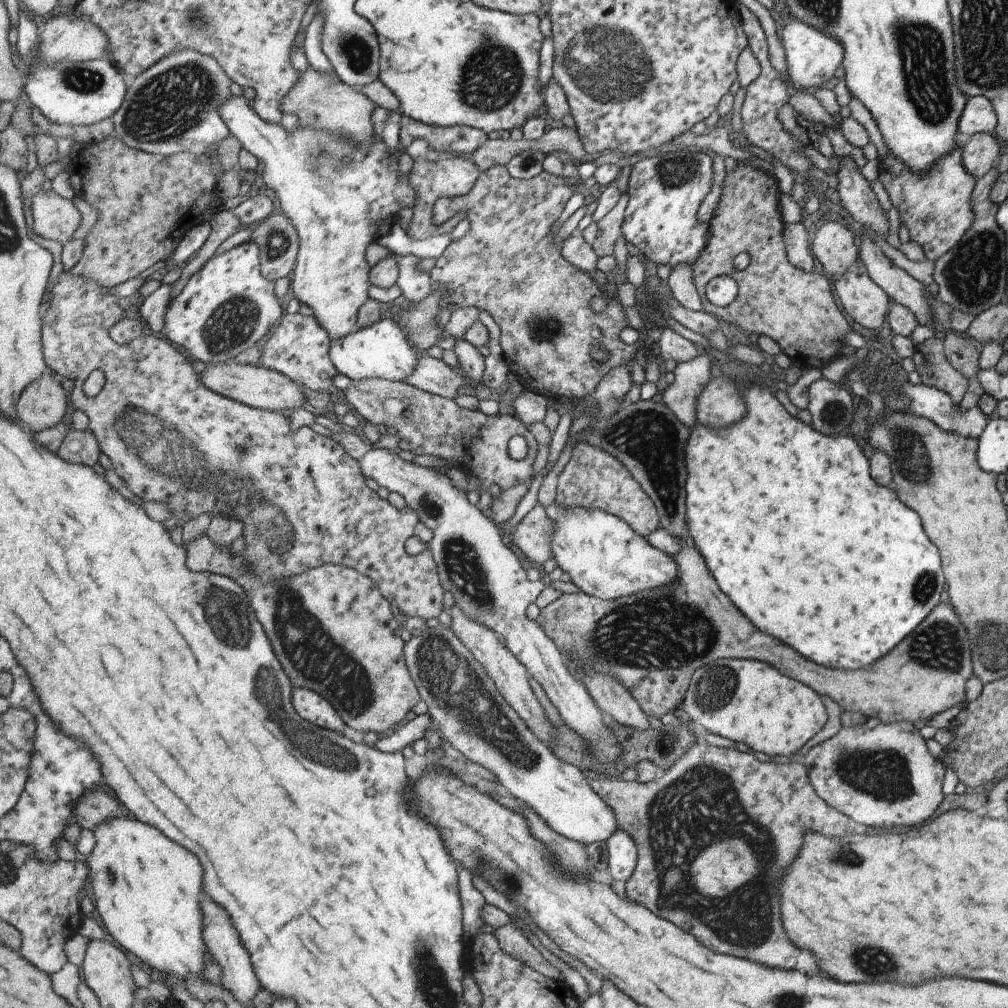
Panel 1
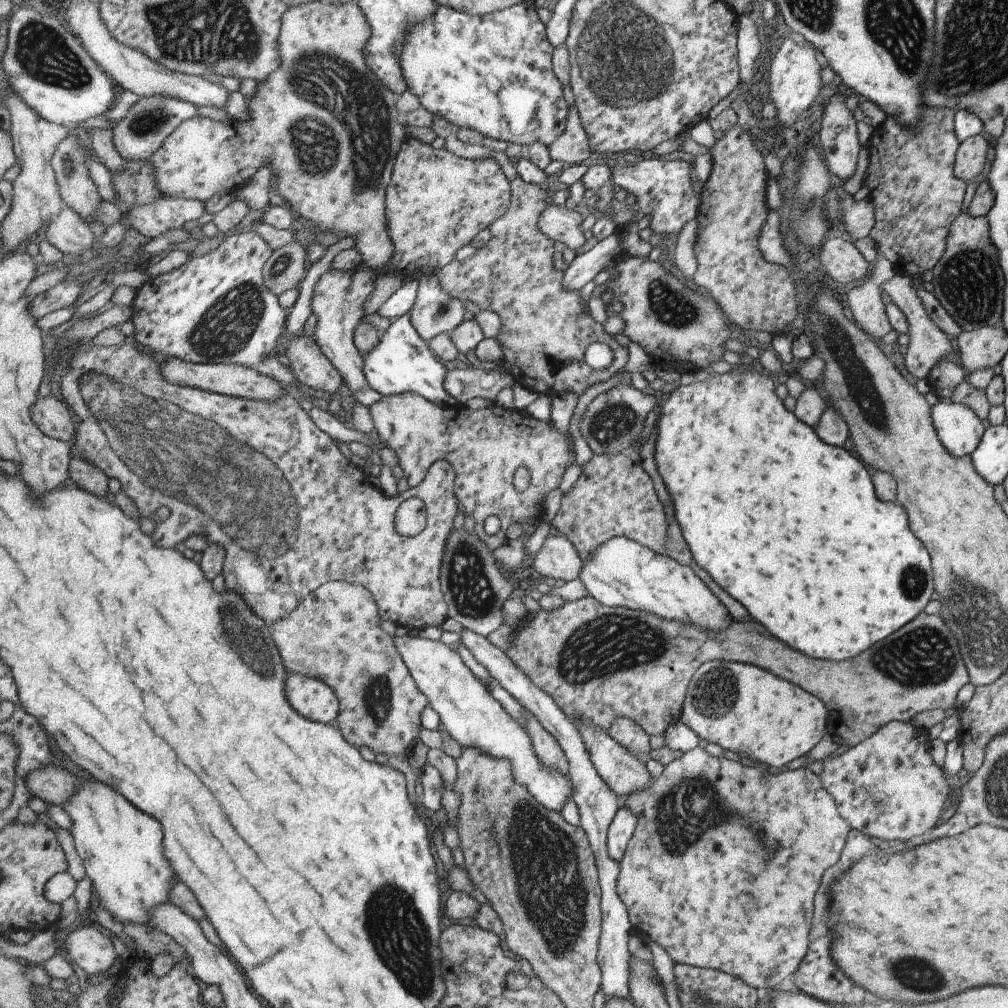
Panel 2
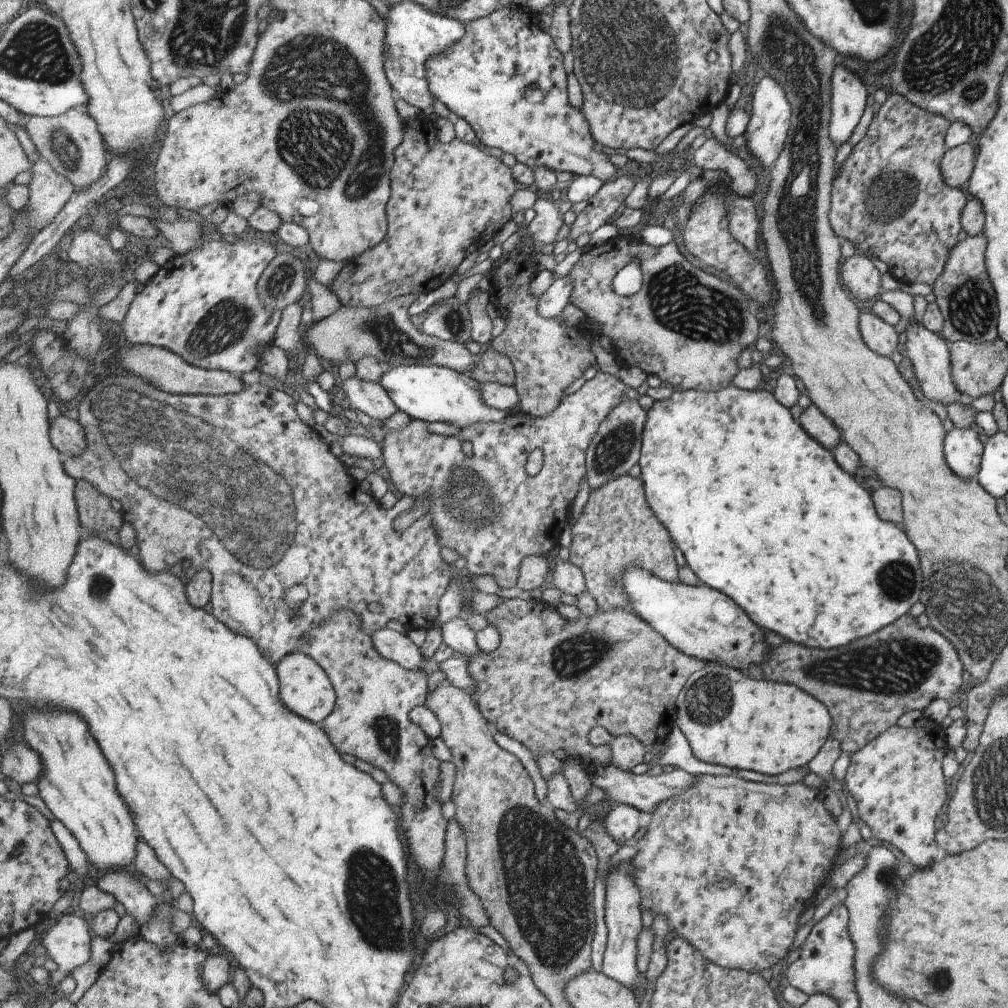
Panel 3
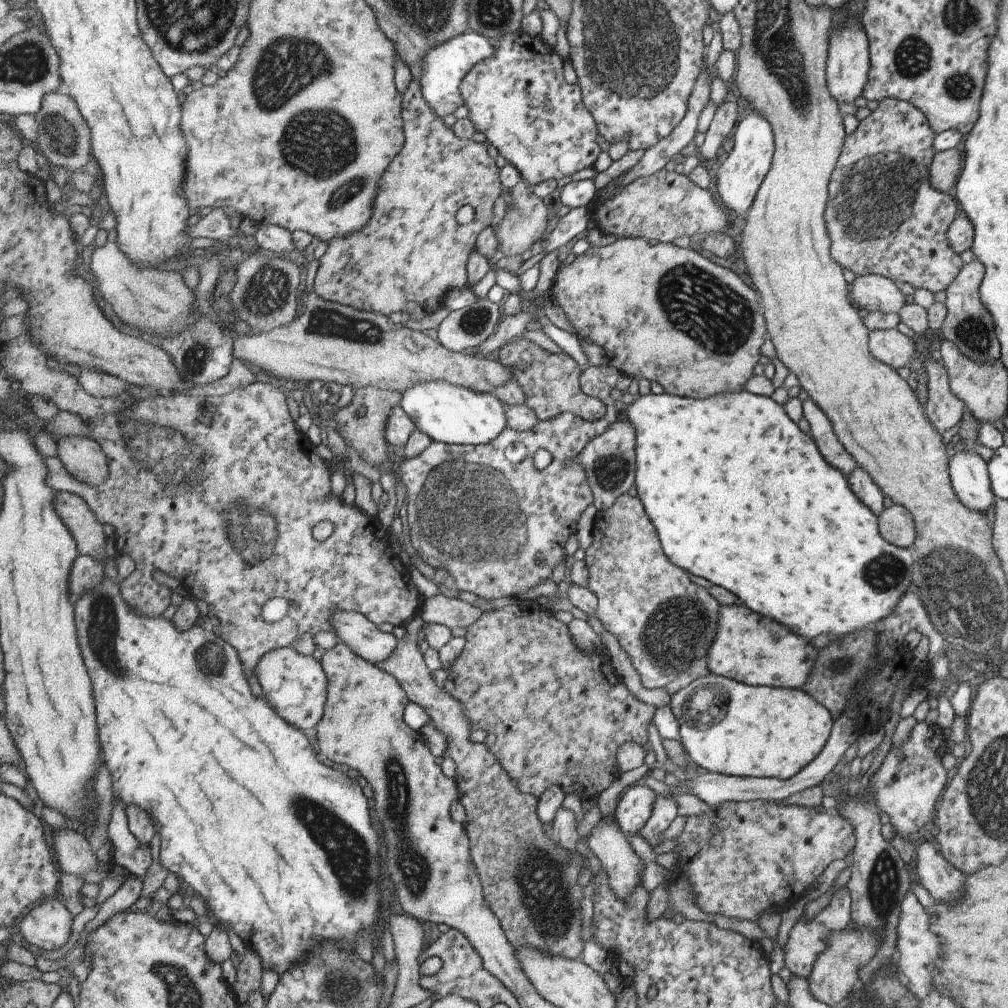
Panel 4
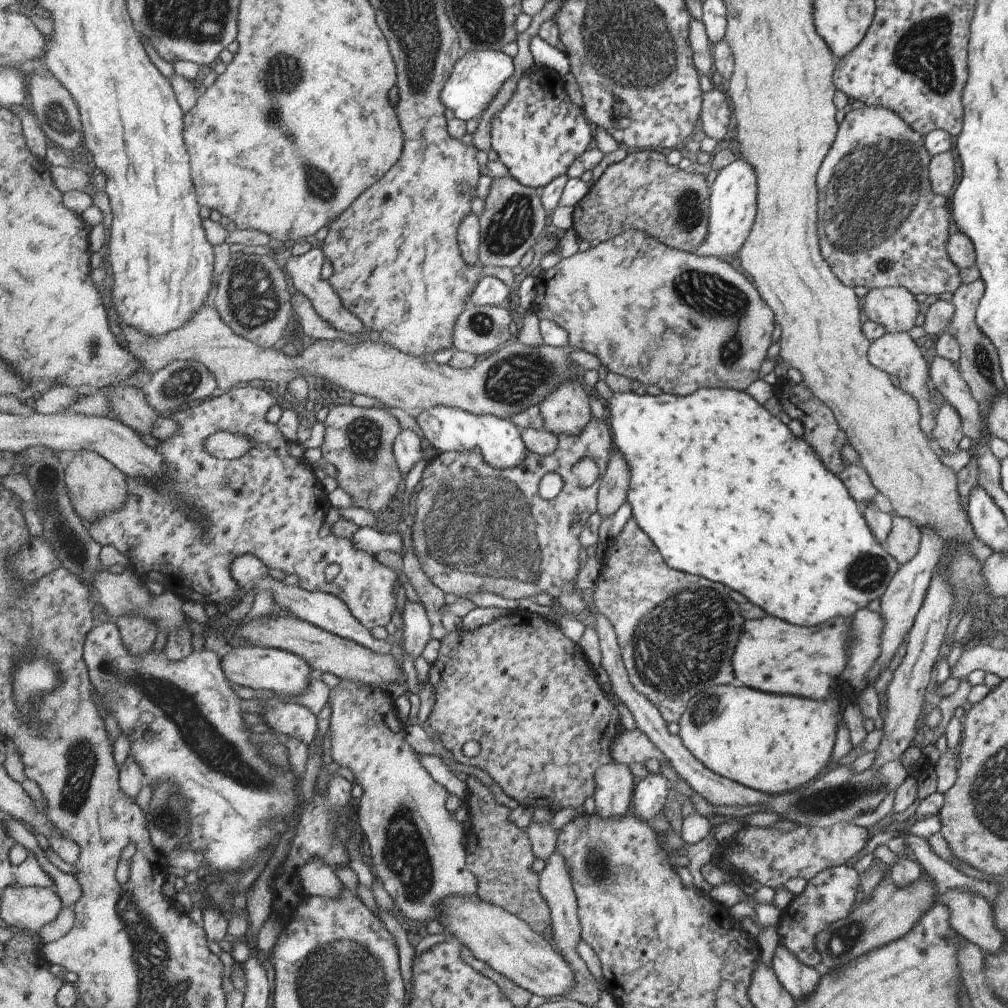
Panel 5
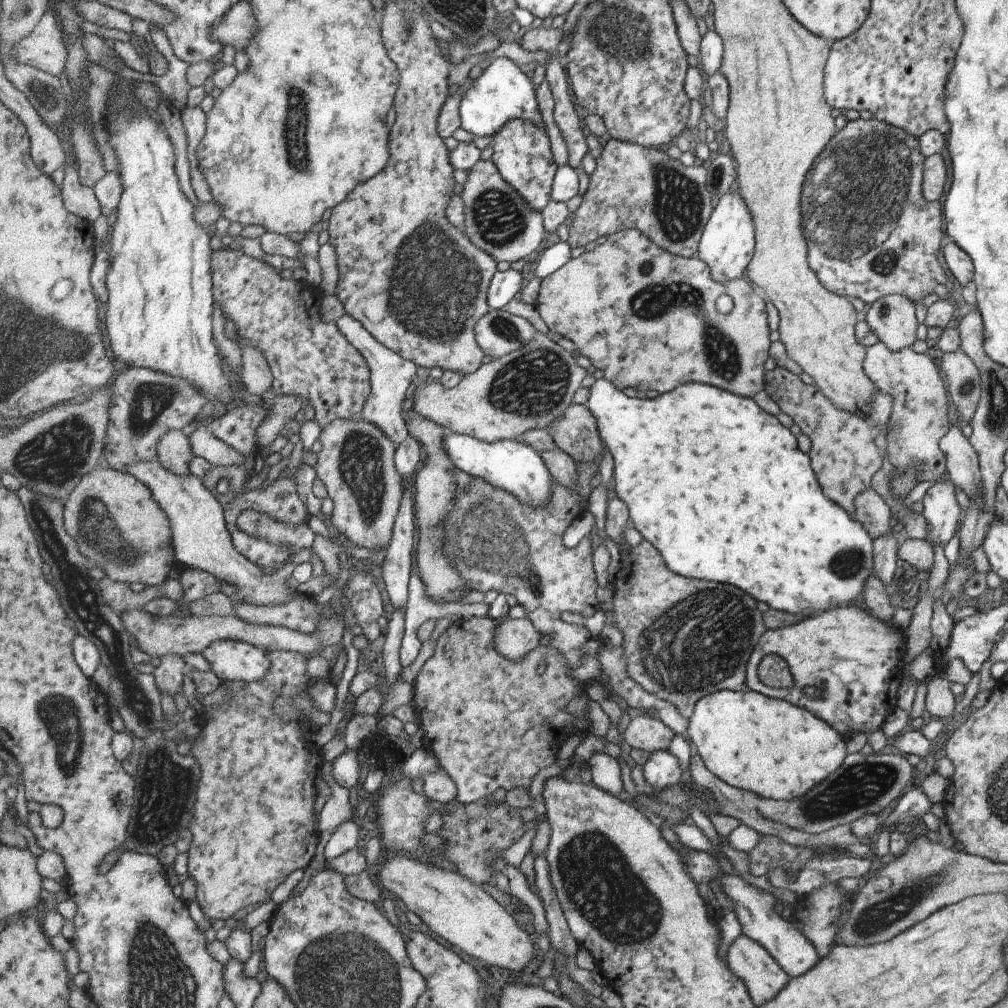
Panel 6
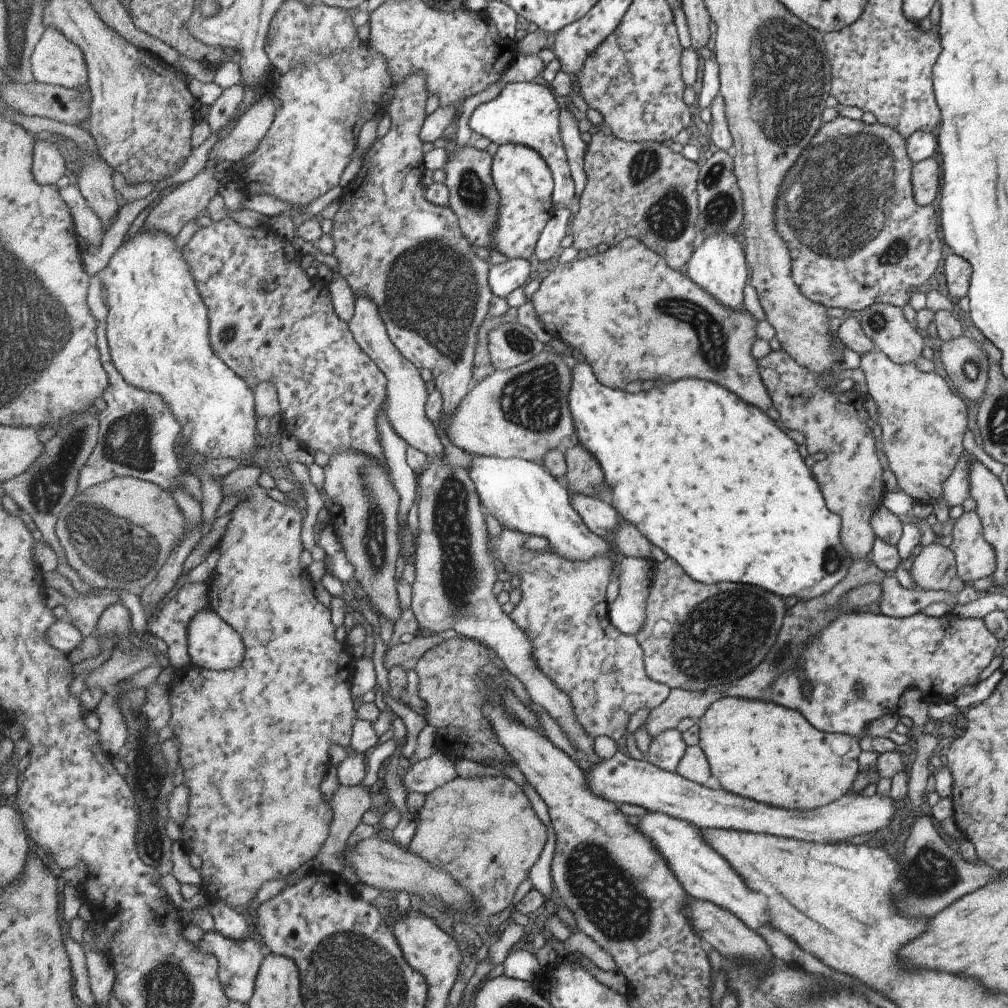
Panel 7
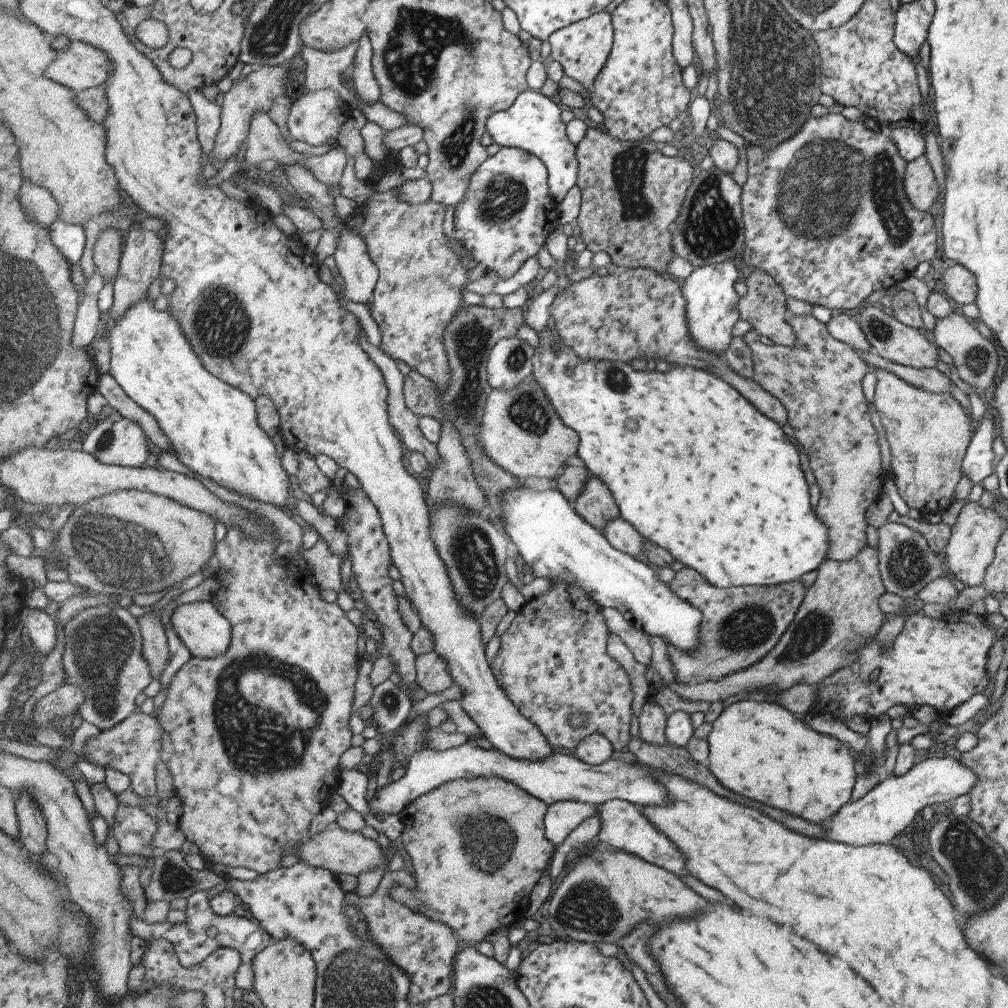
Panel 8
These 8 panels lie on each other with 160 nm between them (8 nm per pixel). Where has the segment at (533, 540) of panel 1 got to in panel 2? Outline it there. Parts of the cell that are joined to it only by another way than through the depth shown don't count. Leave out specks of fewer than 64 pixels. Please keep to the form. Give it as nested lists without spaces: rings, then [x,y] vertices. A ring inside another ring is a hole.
[[[549,534],[535,554],[533,566],[544,577],[571,582],[580,578],[582,560],[576,546],[565,535]]]

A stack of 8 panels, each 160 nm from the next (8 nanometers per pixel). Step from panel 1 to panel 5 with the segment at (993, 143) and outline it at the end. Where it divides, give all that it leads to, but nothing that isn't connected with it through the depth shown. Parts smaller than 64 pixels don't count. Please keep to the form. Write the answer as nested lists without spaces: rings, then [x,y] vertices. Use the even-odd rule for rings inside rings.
[[[951,152],[930,157],[928,160],[928,179],[930,191],[934,195],[951,196],[953,182],[955,182],[955,172],[953,172],[953,156]]]

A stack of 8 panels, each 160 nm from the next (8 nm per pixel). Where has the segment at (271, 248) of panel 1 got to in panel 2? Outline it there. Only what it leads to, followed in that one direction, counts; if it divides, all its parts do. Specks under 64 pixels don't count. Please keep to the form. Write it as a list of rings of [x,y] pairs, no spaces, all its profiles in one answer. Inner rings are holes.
[[[296,242],[274,250],[264,266],[264,279],[273,293],[281,296],[291,288],[299,288],[307,273],[305,258],[305,248]]]

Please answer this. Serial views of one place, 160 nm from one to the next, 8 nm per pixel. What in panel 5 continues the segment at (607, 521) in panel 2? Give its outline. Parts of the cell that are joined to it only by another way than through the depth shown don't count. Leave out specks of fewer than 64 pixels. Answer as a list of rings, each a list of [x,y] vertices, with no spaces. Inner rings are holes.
[[[631,517],[628,519],[620,534],[609,540],[607,544],[601,546],[599,549],[603,550],[604,560],[599,581],[596,582],[592,592],[593,610],[603,615],[609,621],[610,627],[613,629],[630,685],[658,710],[658,713],[666,724],[669,724],[669,722],[677,723],[686,708],[686,704],[693,696],[711,690],[714,687],[733,683],[734,676],[730,662],[732,660],[733,649],[736,645],[735,641],[738,640],[738,637],[740,637],[742,633],[744,619],[741,618],[741,614],[739,610],[737,610],[737,604],[735,604],[733,598],[729,596],[729,588],[725,588],[725,586],[721,586],[721,584],[707,580],[706,578],[682,573],[681,571],[669,568],[664,563],[655,545]]]

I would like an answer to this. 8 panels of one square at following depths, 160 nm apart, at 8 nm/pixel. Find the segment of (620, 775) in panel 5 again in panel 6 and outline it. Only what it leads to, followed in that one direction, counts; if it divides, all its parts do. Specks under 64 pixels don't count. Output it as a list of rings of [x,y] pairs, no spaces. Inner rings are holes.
[[[595,752],[586,765],[591,773],[591,783],[617,797],[622,788],[618,762],[607,753]]]

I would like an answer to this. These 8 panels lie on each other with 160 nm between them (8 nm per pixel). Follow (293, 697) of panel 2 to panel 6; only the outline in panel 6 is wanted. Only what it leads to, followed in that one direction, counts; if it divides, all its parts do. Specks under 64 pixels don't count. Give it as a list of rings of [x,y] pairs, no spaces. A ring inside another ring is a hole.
[[[221,639],[201,653],[211,670],[226,681],[258,681],[272,667],[268,652],[245,641]]]

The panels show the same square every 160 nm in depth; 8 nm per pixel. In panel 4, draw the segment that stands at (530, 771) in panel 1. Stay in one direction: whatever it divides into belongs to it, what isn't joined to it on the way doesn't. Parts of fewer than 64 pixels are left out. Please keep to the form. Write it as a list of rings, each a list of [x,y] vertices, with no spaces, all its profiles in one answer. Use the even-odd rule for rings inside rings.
[[[333,611],[330,621],[337,641],[349,645],[373,663],[380,664],[389,658],[400,641],[391,633],[381,632],[374,622],[357,611]]]

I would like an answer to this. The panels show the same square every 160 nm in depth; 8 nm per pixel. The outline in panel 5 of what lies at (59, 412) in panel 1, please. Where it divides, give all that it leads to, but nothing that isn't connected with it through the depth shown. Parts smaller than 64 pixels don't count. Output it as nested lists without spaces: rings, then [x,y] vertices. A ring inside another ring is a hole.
[[[80,451],[68,463],[65,463],[65,466],[66,485],[72,507],[87,527],[93,525],[100,517],[123,509],[128,503],[130,486],[127,475],[103,455],[91,451]]]

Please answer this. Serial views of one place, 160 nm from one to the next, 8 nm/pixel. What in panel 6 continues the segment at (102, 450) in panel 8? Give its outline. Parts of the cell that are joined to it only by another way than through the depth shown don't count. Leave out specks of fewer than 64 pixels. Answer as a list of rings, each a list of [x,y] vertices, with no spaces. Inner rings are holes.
[[[119,368],[111,386],[113,394],[110,404],[111,420],[107,432],[108,445],[104,448],[101,461],[103,467],[124,473],[129,472],[129,466],[134,463],[155,461],[159,458],[158,446],[162,437],[169,431],[185,428],[187,424],[202,418],[209,405],[208,395],[203,395],[192,383],[151,369]]]

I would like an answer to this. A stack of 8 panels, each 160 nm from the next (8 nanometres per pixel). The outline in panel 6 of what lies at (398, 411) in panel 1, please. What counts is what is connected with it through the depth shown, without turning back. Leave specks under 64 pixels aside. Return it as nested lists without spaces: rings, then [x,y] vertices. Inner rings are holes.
[[[581,463],[581,466],[583,466],[584,476],[583,474],[580,474],[580,484],[575,491],[570,491],[568,488],[565,488],[562,484],[559,484],[554,480],[554,496],[548,509],[545,509],[544,507],[533,507],[532,505],[522,505],[516,497],[511,496],[507,491],[496,489],[486,480],[472,479],[466,496],[459,497],[450,516],[446,517],[445,521],[439,522],[439,526],[446,530],[446,536],[444,537],[444,541],[447,542],[446,553],[452,560],[452,563],[455,563],[460,568],[460,571],[464,574],[464,579],[466,580],[466,589],[473,589],[483,592],[496,590],[497,593],[513,594],[517,599],[517,602],[523,606],[526,612],[525,616],[529,617],[533,621],[533,624],[537,627],[537,630],[543,636],[550,637],[550,641],[546,645],[547,648],[552,647],[553,649],[560,651],[560,653],[564,656],[564,660],[575,670],[577,670],[577,668],[581,668],[581,664],[585,659],[582,656],[583,644],[585,644],[585,642],[587,642],[587,640],[589,640],[589,638],[592,636],[587,631],[585,626],[577,624],[577,622],[571,622],[571,620],[567,620],[565,616],[573,618],[573,614],[580,614],[585,618],[589,618],[590,616],[593,616],[593,612],[597,610],[597,608],[589,608],[589,606],[595,606],[595,604],[597,604],[597,598],[595,598],[597,582],[595,582],[595,574],[593,574],[593,566],[591,566],[591,548],[589,548],[589,537],[586,535],[581,538],[580,542],[573,549],[565,547],[565,530],[567,530],[567,526],[569,526],[569,524],[571,524],[571,522],[573,522],[573,520],[575,520],[575,518],[581,514],[581,511],[583,511],[582,502],[587,501],[587,494],[589,494],[589,476],[595,474],[595,472],[598,472],[598,463],[590,463],[589,465]]]

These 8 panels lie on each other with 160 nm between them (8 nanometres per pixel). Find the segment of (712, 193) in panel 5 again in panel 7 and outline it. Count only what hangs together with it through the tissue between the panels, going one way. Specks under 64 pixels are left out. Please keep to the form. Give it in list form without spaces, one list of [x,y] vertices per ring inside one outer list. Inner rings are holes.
[[[713,232],[705,236],[695,252],[691,254],[685,266],[685,272],[694,284],[709,292],[709,296],[713,296],[723,308],[733,312],[744,309],[742,291],[747,284],[749,272],[739,235]]]

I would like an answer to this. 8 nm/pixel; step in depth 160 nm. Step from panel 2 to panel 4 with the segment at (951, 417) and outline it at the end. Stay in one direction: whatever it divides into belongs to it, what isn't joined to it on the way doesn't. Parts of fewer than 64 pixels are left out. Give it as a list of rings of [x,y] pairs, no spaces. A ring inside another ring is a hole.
[[[955,453],[948,460],[948,471],[957,500],[969,510],[984,513],[994,502],[986,462],[975,453]]]

